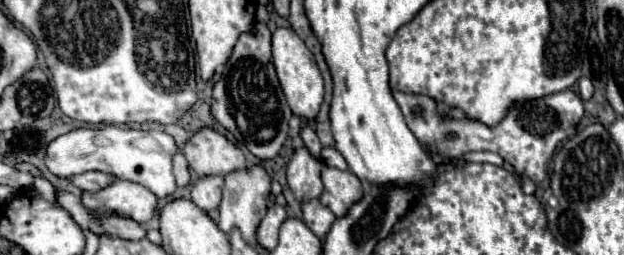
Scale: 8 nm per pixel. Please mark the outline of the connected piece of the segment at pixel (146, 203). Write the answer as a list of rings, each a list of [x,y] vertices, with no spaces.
[[[116,179],[114,187],[98,191],[98,195],[84,195],[84,207],[94,211],[96,215],[106,215],[106,211],[112,211],[116,215],[144,223],[152,219],[158,207],[158,199],[154,193],[138,187],[138,183]]]

